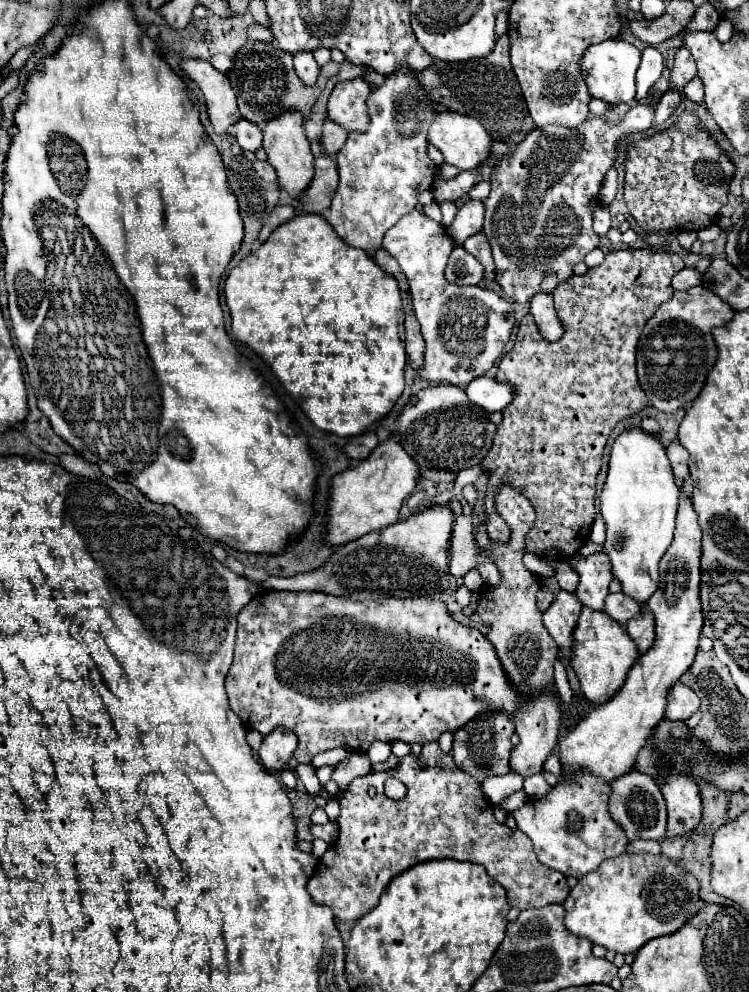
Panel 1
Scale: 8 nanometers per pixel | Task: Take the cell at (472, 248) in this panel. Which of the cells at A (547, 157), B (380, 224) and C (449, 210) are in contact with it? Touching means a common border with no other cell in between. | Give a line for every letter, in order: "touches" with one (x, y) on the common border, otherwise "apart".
A: touches (491, 254)
B: apart
C: apart

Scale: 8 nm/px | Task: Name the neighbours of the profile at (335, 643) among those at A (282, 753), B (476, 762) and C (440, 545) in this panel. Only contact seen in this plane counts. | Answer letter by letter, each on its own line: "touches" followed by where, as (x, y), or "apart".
A: touches (287, 729)
B: touches (480, 713)
C: touches (349, 598)

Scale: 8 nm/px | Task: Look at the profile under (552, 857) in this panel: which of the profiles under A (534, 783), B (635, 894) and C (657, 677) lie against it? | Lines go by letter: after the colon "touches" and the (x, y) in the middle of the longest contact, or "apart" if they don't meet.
A: touches (541, 797)
B: touches (601, 863)
C: touches (586, 776)

